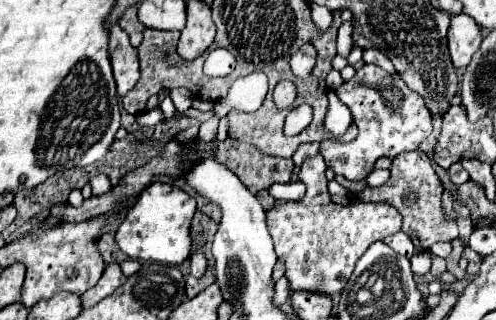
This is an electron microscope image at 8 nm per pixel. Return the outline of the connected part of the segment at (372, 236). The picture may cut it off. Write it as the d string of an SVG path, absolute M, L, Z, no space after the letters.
M321 155L307 157L299 169L299 179L307 185L303 201L277 201L267 213L267 225L277 257L287 265L285 277L291 281L291 289L337 295L343 291L357 259L367 251L367 247L401 229L401 215L395 213L395 209L387 203L355 203L349 207L335 205L327 191L325 169L327 167Z

